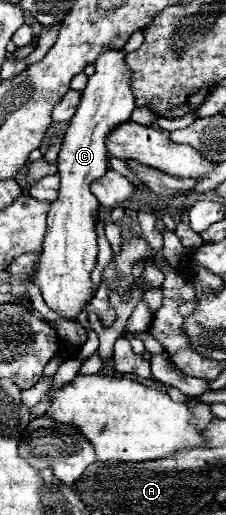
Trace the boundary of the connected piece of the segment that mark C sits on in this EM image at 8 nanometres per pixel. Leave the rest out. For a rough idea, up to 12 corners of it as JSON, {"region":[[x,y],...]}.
{"region":[[104,51],[58,155],[62,183],[34,279],[74,319],[92,299],[108,135],[136,107]]}

